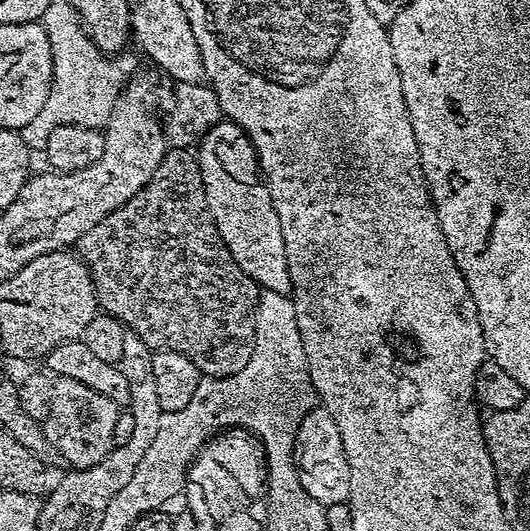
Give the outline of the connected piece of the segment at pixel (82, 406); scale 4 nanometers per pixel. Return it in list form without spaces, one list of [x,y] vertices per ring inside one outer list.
[[[58,379],[53,388],[49,416],[41,424],[48,447],[66,458],[68,467],[83,470],[97,464],[115,446],[113,428],[120,409],[120,406],[113,404],[113,400],[109,400],[109,396],[101,396],[101,392],[85,388],[81,380]]]

